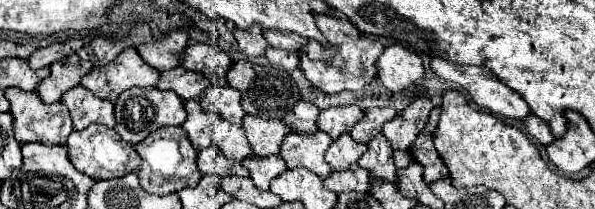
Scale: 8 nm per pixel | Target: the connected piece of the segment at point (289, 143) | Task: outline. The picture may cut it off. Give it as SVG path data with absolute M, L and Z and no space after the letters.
M320 130L316 134L292 132L282 142L280 156L286 160L288 168L310 168L310 172L316 172L320 178L328 178L332 174L332 168L324 160L324 154L330 144L332 138Z

